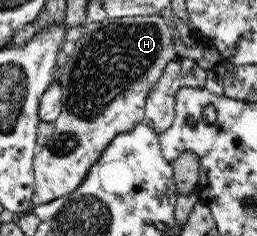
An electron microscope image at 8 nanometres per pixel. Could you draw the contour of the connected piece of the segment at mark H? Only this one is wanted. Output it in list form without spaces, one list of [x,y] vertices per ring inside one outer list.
[[[152,16],[106,17],[102,22],[88,23],[83,37],[75,42],[75,50],[61,67],[59,83],[62,85],[62,110],[54,122],[55,132],[51,140],[38,148],[33,161],[35,187],[33,207],[49,204],[52,200],[66,198],[82,184],[89,169],[112,143],[114,137],[129,132],[132,126],[143,122],[146,98],[162,70],[177,54],[173,45],[174,32],[164,18]]]

